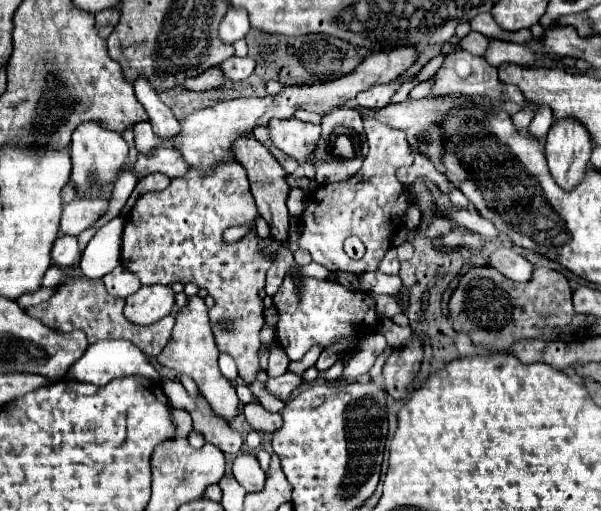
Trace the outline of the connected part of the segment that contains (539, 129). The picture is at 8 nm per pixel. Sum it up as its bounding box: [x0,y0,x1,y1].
[528,105,554,139]

